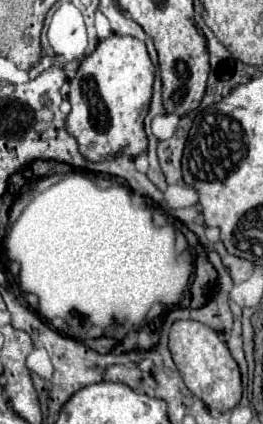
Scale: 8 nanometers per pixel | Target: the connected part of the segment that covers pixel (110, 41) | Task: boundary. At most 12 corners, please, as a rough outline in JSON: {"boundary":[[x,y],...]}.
{"boundary":[[113,34],[69,80],[67,132],[97,162],[147,148],[145,42]]}

